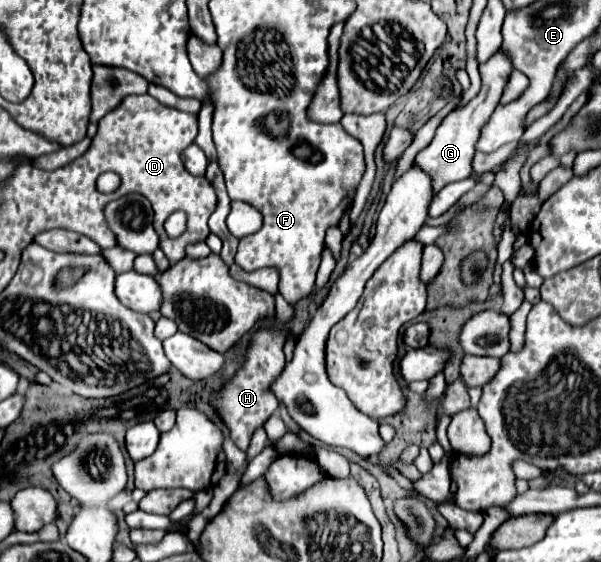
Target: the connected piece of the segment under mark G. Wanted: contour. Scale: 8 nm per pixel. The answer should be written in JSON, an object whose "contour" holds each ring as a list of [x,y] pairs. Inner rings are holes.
{"contour":[[[496,52],[488,62],[480,64],[480,76],[482,76],[482,90],[480,94],[464,108],[460,110],[454,110],[450,112],[442,124],[438,126],[436,130],[436,136],[432,138],[432,142],[420,150],[416,154],[416,160],[414,164],[424,170],[426,174],[430,174],[432,178],[432,192],[434,196],[446,186],[446,184],[452,184],[452,182],[458,182],[458,180],[464,180],[472,174],[472,156],[474,156],[474,144],[476,140],[480,138],[480,128],[488,122],[490,114],[494,112],[494,108],[498,106],[500,102],[500,96],[502,96],[502,90],[504,90],[504,84],[508,80],[512,72],[512,64],[510,60],[502,54],[502,52]]]}

